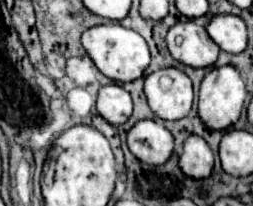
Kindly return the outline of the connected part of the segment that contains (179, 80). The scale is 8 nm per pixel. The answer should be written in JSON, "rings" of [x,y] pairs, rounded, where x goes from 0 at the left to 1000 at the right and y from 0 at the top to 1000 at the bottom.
{"rings":[[[656,325],[593,354],[569,383],[569,451],[593,529],[632,578],[696,587],[759,529],[759,393],[704,325]]]}

